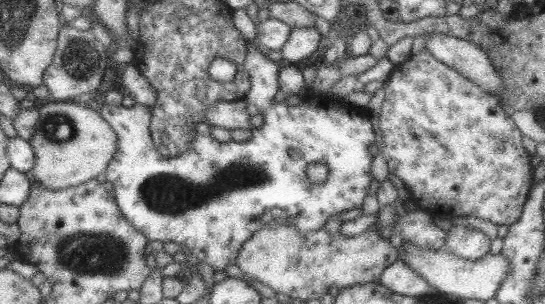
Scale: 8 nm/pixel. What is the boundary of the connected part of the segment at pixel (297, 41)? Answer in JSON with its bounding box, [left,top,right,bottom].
[280,28,323,64]

